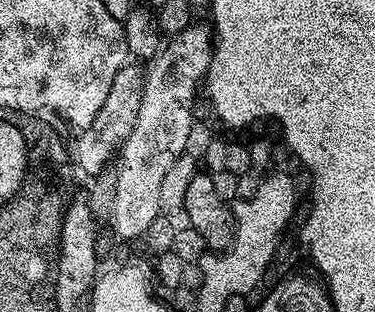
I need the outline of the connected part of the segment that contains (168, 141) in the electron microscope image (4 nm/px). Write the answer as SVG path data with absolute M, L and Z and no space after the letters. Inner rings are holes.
M191 24L180 34L176 34L175 38L175 44L167 41L170 48L166 49L158 64L155 64L154 72L146 72L144 102L140 102L136 126L132 126L132 134L128 134L128 138L120 145L120 155L116 160L118 180L112 227L118 235L117 239L122 242L132 241L132 235L141 232L150 223L150 217L154 216L150 207L155 205L153 195L158 190L162 172L165 167L177 165L183 159L188 144L184 128L191 124L192 114L185 108L186 100L193 98L198 84L200 86L210 70L213 31L207 25ZM160 111L167 113L166 136L159 135L164 122Z

